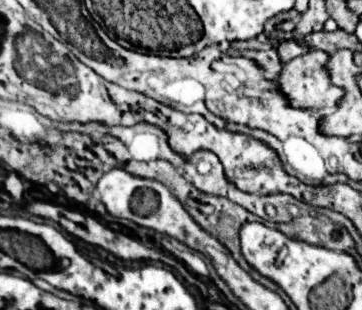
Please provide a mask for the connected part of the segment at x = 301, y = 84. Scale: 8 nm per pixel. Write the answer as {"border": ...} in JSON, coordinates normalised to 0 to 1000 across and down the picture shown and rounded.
{"border":[[[854,161],[848,174],[798,194],[782,213],[782,232],[771,245],[771,277],[782,290],[782,303],[798,316],[804,342],[820,348],[865,348],[876,355],[876,368],[898,374],[914,368],[931,342],[931,329],[942,329],[942,303],[953,303],[936,277],[920,277],[903,226],[898,226],[898,200],[909,194],[909,174],[892,161]]]}

